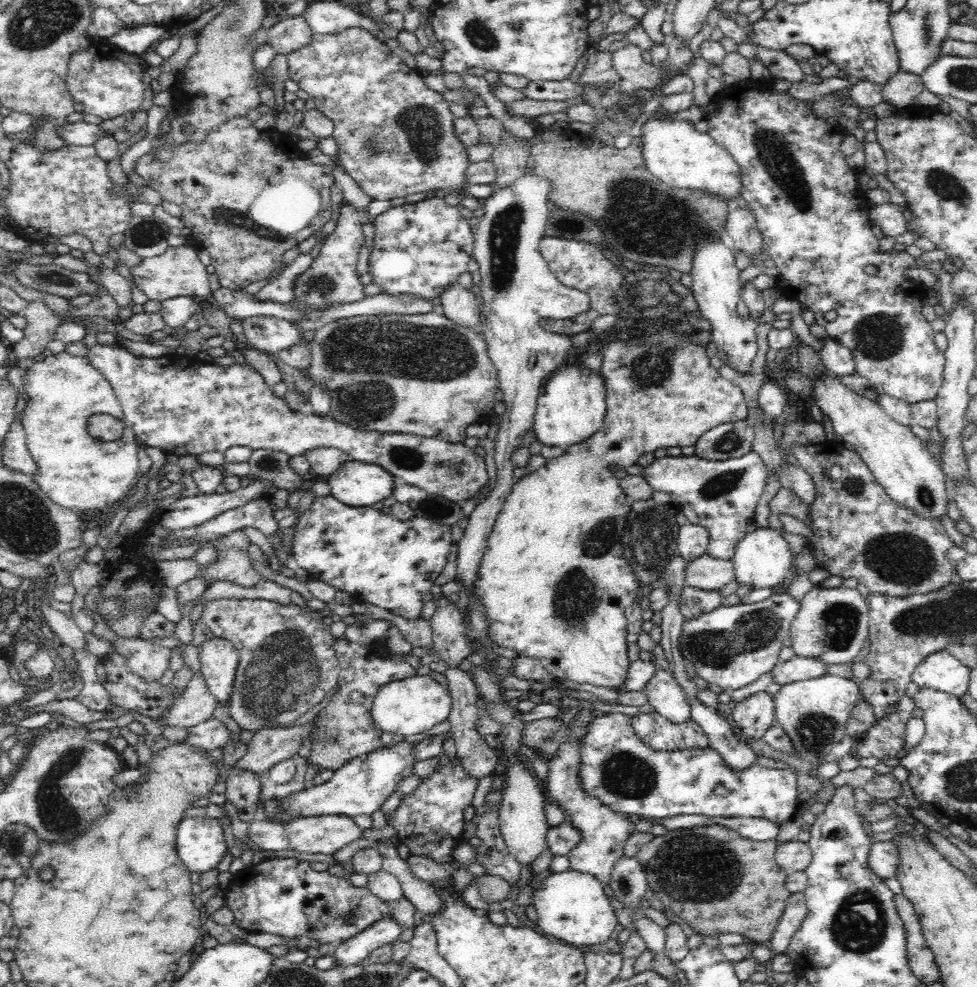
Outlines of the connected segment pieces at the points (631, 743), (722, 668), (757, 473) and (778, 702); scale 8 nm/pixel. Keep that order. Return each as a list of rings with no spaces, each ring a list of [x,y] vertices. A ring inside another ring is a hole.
[[[606,713],[600,716],[600,718],[595,716],[595,718],[592,719],[590,726],[588,726],[588,732],[586,732],[586,736],[584,736],[584,742],[582,742],[582,746],[580,746],[580,766],[578,766],[578,775],[580,775],[580,783],[582,783],[584,790],[590,793],[590,795],[600,799],[602,803],[610,807],[614,812],[637,814],[638,816],[646,816],[646,818],[670,818],[670,816],[680,816],[682,814],[699,814],[710,817],[739,816],[742,818],[765,818],[766,820],[770,820],[770,822],[775,822],[780,825],[782,822],[786,822],[786,820],[790,820],[790,818],[797,815],[800,809],[796,773],[788,769],[767,768],[759,764],[754,764],[742,770],[734,770],[726,765],[722,756],[712,747],[698,749],[688,748],[686,750],[674,750],[674,752],[664,750],[662,750],[662,752],[656,752],[638,740],[633,727],[633,718],[626,714]]]
[[[784,589],[777,590],[766,600],[752,604],[739,603],[731,606],[720,605],[700,616],[684,619],[679,636],[679,647],[685,662],[694,664],[695,672],[710,684],[718,684],[720,688],[731,692],[756,682],[762,674],[772,671],[780,660],[778,655],[784,647],[784,638],[789,637],[789,630],[800,608],[801,601],[796,601]]]
[[[751,451],[746,456],[730,458],[728,460],[707,460],[696,455],[678,457],[666,456],[658,458],[650,464],[650,467],[643,467],[644,478],[654,491],[668,493],[671,503],[679,503],[682,506],[682,514],[686,515],[688,523],[703,526],[708,529],[709,543],[707,552],[709,556],[719,560],[730,560],[735,553],[735,546],[743,536],[748,533],[748,525],[754,522],[754,514],[758,501],[769,481],[769,470],[756,452]]]
[[[822,675],[781,686],[775,694],[775,718],[786,731],[796,749],[796,756],[816,764],[846,736],[847,720],[858,703],[858,681],[836,675]]]

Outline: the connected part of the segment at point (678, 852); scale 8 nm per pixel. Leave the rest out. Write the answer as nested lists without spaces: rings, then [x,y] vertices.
[[[719,824],[668,830],[666,834],[654,836],[644,844],[636,859],[647,874],[648,888],[654,891],[662,905],[673,911],[678,918],[685,921],[703,938],[720,937],[722,934],[739,934],[746,941],[762,944],[771,940],[791,892],[785,887],[786,871],[775,861],[777,842],[775,839],[766,842],[754,842],[742,838],[733,830]]]

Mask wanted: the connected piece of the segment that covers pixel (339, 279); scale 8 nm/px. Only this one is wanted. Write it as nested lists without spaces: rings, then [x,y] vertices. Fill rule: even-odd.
[[[347,203],[341,206],[337,219],[336,229],[325,238],[323,246],[306,272],[296,276],[294,282],[294,302],[304,302],[307,307],[321,309],[333,304],[346,304],[356,302],[367,297],[364,294],[364,285],[360,282],[360,275],[356,273],[358,252],[364,242],[361,230],[362,222],[356,207]]]

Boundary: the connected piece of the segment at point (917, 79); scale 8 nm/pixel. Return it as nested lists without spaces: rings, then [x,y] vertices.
[[[898,71],[887,84],[882,85],[883,101],[896,108],[914,108],[914,99],[924,91],[921,76]]]

